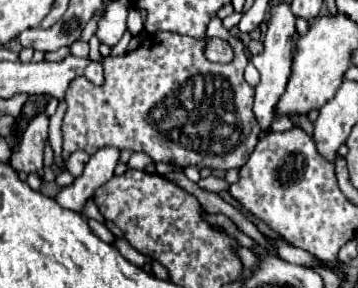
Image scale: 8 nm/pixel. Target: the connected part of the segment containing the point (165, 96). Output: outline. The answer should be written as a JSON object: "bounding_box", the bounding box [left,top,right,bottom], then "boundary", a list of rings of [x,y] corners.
{"bounding_box":[63,19,261,169],"boundary":[[[213,19],[209,23],[209,29],[207,29],[207,39],[213,39],[213,37],[219,37],[219,39],[225,39],[229,41],[229,45],[233,47],[233,61],[231,63],[211,63],[207,57],[205,57],[205,47],[207,43],[203,43],[201,39],[193,39],[193,37],[187,37],[187,35],[179,35],[179,33],[161,33],[161,35],[153,35],[153,37],[147,37],[133,53],[127,53],[127,55],[119,55],[119,57],[105,57],[103,59],[103,71],[105,71],[105,83],[103,85],[93,85],[91,81],[87,81],[85,77],[75,77],[71,83],[69,83],[69,89],[67,89],[67,111],[65,111],[65,119],[63,119],[63,159],[67,159],[73,151],[77,149],[83,149],[87,151],[89,155],[93,155],[95,151],[103,149],[103,147],[117,147],[117,149],[129,149],[131,153],[135,151],[141,151],[141,153],[147,153],[153,161],[163,161],[163,163],[171,163],[171,165],[177,165],[181,169],[185,167],[195,167],[195,169],[239,169],[241,163],[245,163],[245,159],[249,159],[249,151],[253,151],[253,147],[257,145],[259,141],[259,135],[261,135],[261,127],[251,111],[253,107],[253,87],[243,79],[243,69],[247,65],[247,53],[245,53],[245,45],[233,37],[221,23],[221,19]]]}

